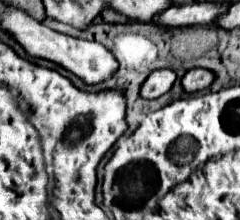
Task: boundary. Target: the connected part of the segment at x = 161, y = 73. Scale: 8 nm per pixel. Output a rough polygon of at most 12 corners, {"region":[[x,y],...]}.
{"region":[[156,69],[144,81],[140,95],[158,99],[176,81],[172,69]]}

